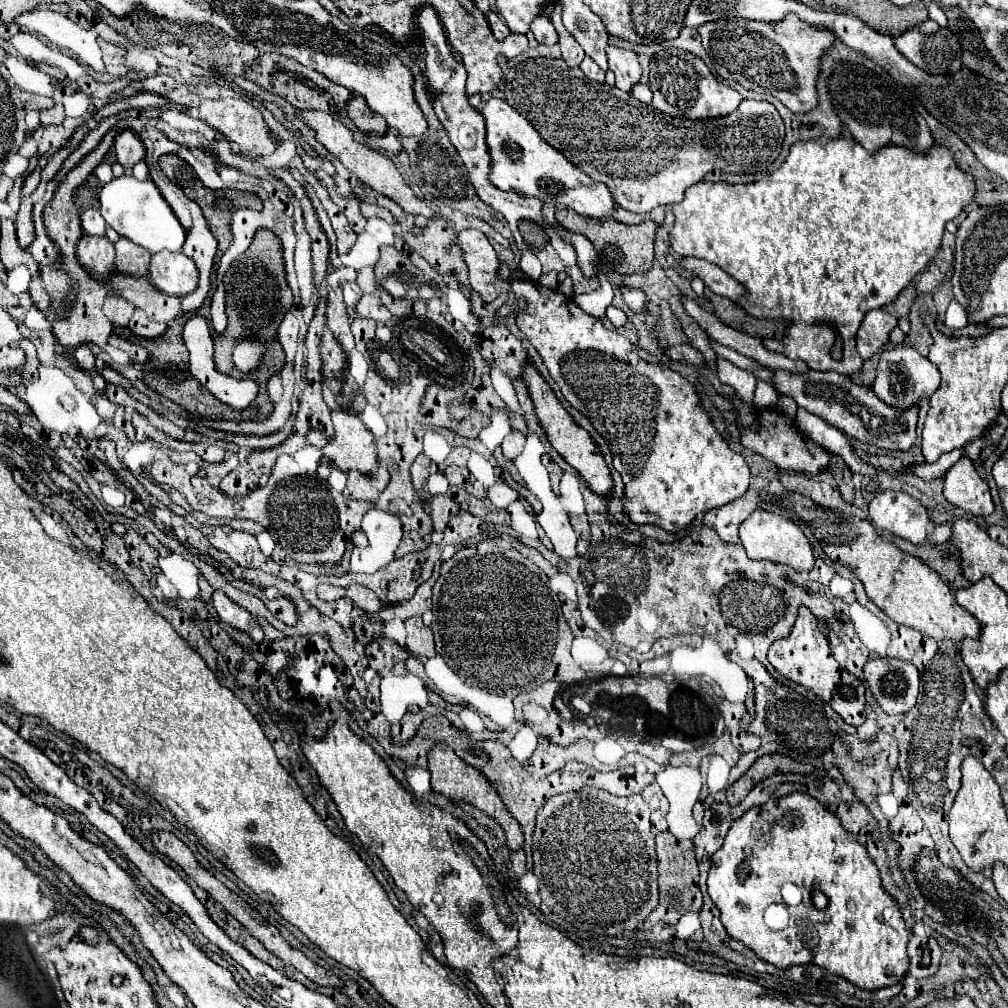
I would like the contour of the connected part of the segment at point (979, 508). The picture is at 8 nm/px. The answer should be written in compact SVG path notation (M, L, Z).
M960 458L944 476L944 498L974 516L990 516L994 502L986 480L982 480L970 458Z

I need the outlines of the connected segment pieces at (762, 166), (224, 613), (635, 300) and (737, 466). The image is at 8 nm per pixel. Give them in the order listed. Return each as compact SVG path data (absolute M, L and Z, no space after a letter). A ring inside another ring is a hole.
M530 58L530 60L518 62L514 68L508 68L504 72L504 84L506 84L506 102L514 110L518 110L542 134L542 138L548 144L552 144L556 150L562 150L562 154L568 160L572 160L582 172L586 172L596 182L604 182L614 192L614 198L618 200L620 208L630 210L630 212L650 212L650 210L654 210L656 206L662 206L662 204L682 202L686 188L700 182L712 170L722 170L722 172L732 172L732 174L754 174L754 172L760 172L760 170L766 170L778 158L778 154L782 150L784 124L782 124L782 118L780 118L778 110L766 100L742 100L740 106L736 108L736 112L732 112L730 116L722 116L722 118L708 118L708 120L690 120L690 118L678 118L678 116L674 118L674 116L668 116L664 112L658 112L652 104L638 102L632 94L622 92L616 86L608 86L608 84L588 80L580 68L570 68L562 58L558 58L558 60L554 60L554 58Z
M216 590L214 596L214 608L218 612L218 616L222 618L222 622L238 628L238 630L244 630L252 636L254 642L262 642L264 640L264 630L262 626L252 618L250 612L246 612L244 608L240 608L236 602L232 602L222 590Z
M620 286L620 292L622 292L622 300L624 304L636 312L636 314L644 314L648 312L648 298L642 290L636 290L636 288L630 288L630 286Z
M480 230L460 232L458 246L462 246L464 260L470 270L470 286L484 298L484 302L492 302L502 292L510 292L528 302L526 312L516 316L518 328L542 356L564 398L584 416L588 416L594 428L606 438L614 456L614 468L622 474L624 480L624 508L630 514L632 522L658 524L666 532L680 532L698 514L744 496L750 486L750 468L746 460L738 452L734 452L716 430L710 414L702 408L702 400L694 384L690 384L670 368L660 368L658 364L640 358L636 346L628 342L628 338L604 328L598 318L582 312L574 304L574 300L562 296L560 292L542 288L540 284L534 284L530 280L500 280L500 260L488 238Z

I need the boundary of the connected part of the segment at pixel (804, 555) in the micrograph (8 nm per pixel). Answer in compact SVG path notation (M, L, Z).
M762 508L754 510L750 518L746 518L740 524L740 540L742 540L742 546L746 548L746 554L754 560L772 560L778 564L792 566L798 572L808 572L814 566L812 548L802 528L794 520L788 520L778 512L762 510Z

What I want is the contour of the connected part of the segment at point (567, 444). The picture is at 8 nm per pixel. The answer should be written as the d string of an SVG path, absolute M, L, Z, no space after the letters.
M526 366L526 376L524 376L524 380L526 380L526 386L528 386L528 390L530 390L530 396L532 396L532 400L534 400L536 416L538 416L538 420L540 420L540 424L542 424L542 428L544 428L548 440L550 440L550 444L558 450L558 454L560 454L572 468L576 468L576 470L580 472L580 476L588 482L588 486L590 486L596 494L600 494L600 496L610 496L610 494L612 494L612 488L614 488L614 480L612 480L612 476L610 476L610 470L608 470L608 466L606 466L606 462L604 462L602 452L598 450L598 446L594 444L594 440L590 438L590 434L588 434L582 426L578 426L578 424L574 422L574 418L564 410L564 406L560 404L560 400L556 398L556 394L550 390L550 386L546 384L546 380L538 374L538 370L536 370L534 366Z

